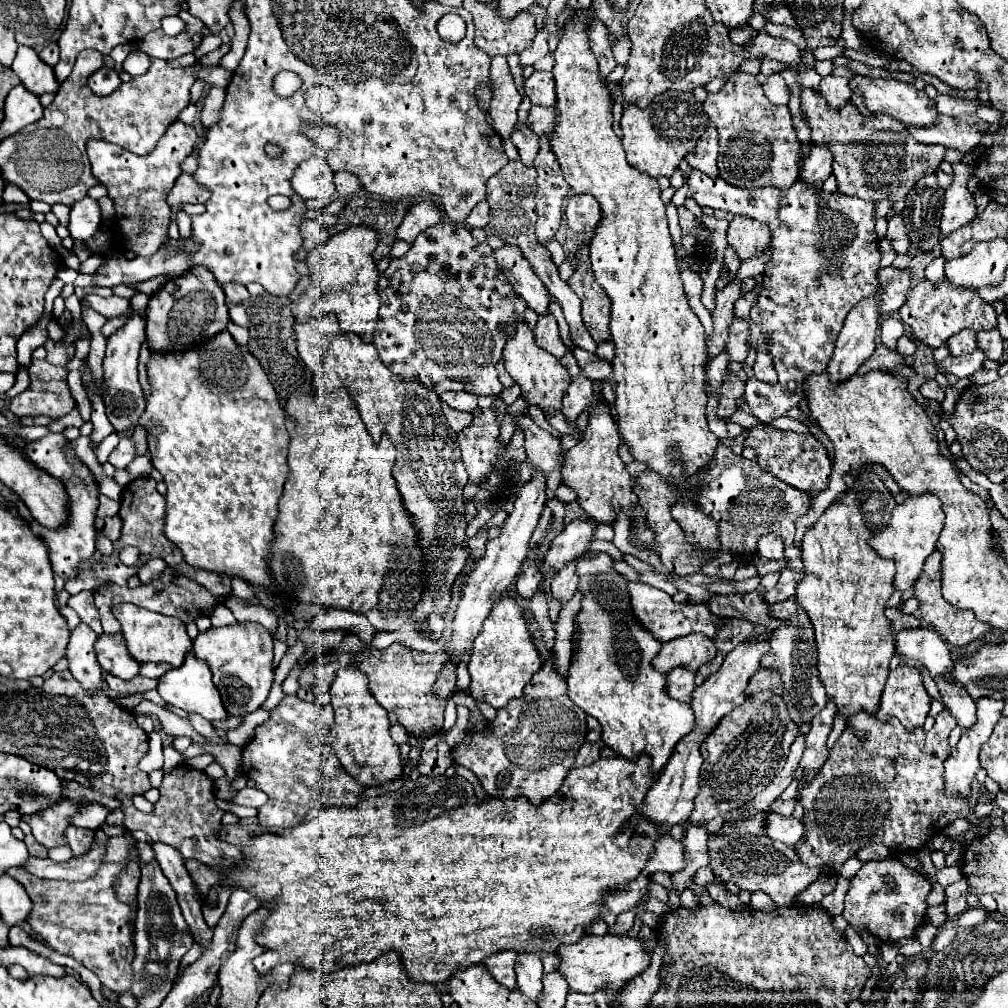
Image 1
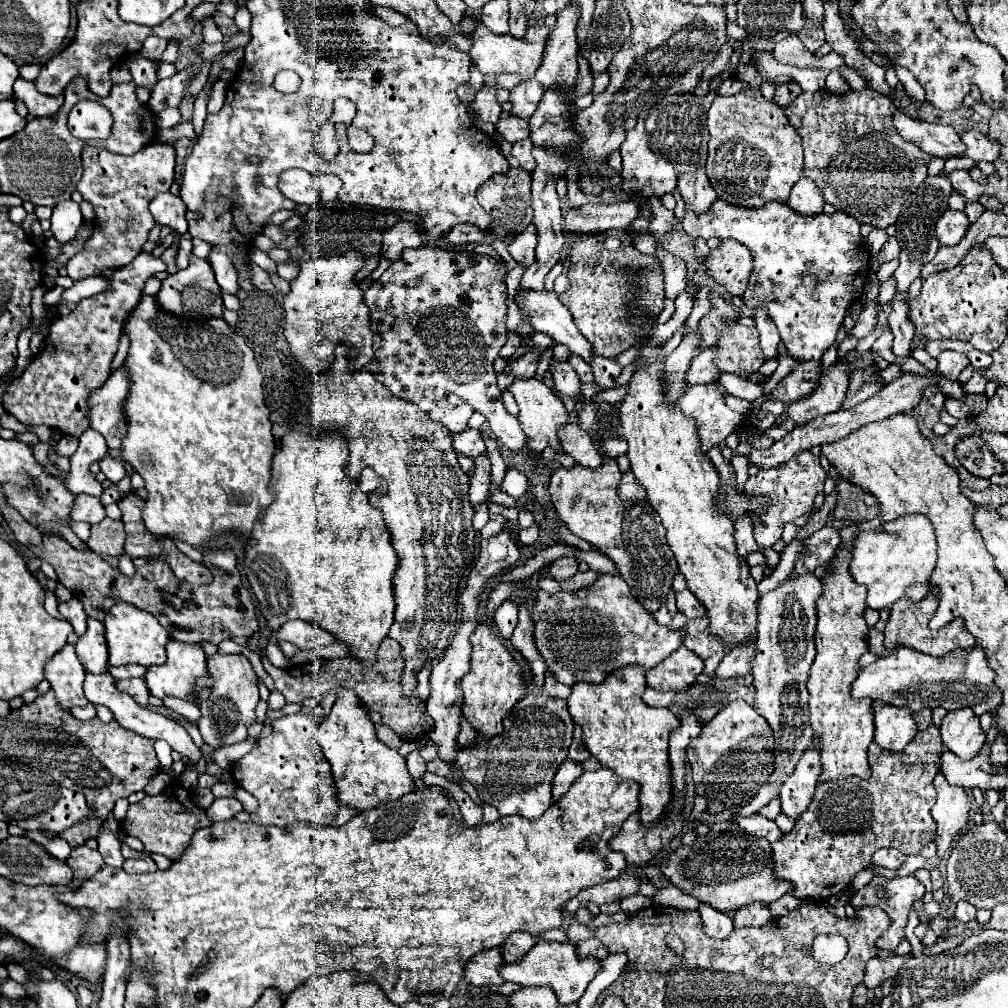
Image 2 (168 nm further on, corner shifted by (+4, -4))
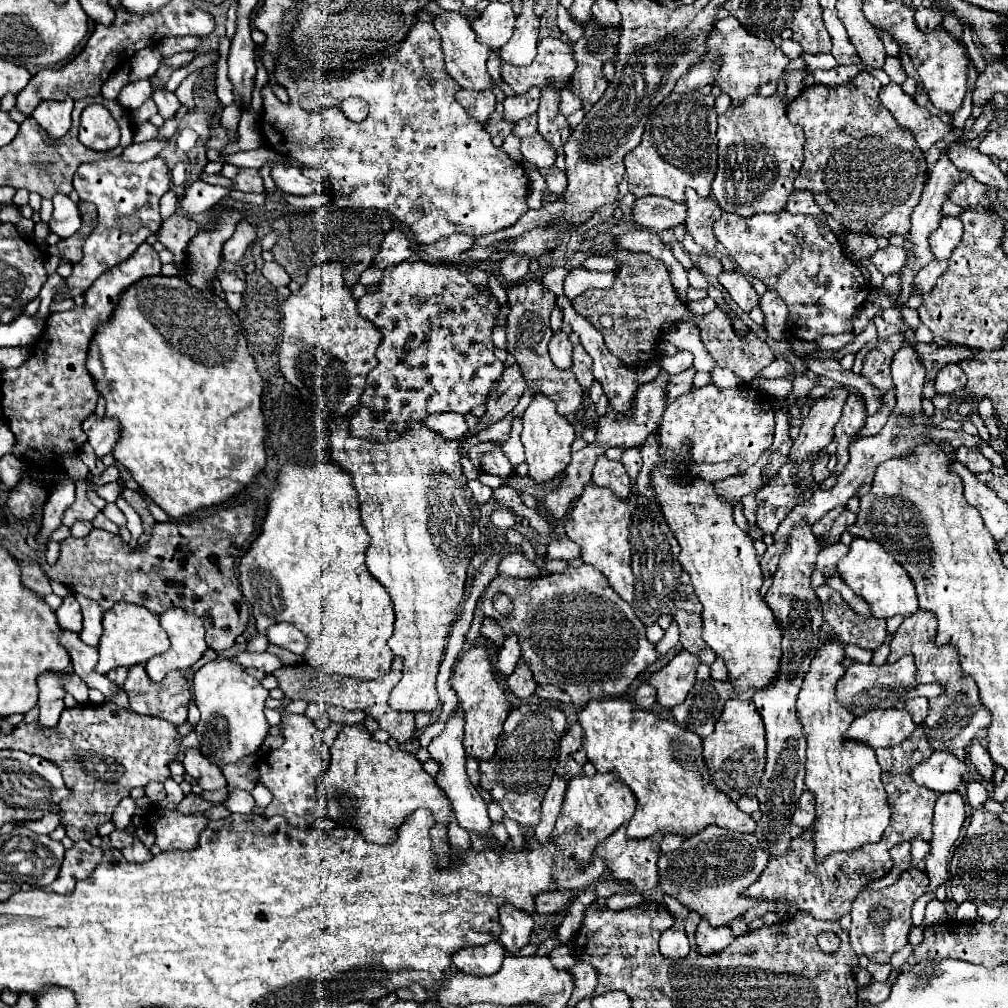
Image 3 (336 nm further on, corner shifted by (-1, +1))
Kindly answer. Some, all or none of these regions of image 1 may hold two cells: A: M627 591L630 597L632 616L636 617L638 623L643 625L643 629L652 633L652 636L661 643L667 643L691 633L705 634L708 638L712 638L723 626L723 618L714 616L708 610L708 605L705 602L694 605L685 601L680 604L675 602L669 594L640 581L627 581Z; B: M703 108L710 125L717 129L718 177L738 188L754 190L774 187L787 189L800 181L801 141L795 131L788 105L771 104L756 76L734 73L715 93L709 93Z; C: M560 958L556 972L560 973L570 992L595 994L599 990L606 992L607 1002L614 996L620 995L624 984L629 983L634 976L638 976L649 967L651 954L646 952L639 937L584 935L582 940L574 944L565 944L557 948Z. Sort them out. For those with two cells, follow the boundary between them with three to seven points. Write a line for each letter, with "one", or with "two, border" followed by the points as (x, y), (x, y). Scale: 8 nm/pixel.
A: one
B: one
C: one

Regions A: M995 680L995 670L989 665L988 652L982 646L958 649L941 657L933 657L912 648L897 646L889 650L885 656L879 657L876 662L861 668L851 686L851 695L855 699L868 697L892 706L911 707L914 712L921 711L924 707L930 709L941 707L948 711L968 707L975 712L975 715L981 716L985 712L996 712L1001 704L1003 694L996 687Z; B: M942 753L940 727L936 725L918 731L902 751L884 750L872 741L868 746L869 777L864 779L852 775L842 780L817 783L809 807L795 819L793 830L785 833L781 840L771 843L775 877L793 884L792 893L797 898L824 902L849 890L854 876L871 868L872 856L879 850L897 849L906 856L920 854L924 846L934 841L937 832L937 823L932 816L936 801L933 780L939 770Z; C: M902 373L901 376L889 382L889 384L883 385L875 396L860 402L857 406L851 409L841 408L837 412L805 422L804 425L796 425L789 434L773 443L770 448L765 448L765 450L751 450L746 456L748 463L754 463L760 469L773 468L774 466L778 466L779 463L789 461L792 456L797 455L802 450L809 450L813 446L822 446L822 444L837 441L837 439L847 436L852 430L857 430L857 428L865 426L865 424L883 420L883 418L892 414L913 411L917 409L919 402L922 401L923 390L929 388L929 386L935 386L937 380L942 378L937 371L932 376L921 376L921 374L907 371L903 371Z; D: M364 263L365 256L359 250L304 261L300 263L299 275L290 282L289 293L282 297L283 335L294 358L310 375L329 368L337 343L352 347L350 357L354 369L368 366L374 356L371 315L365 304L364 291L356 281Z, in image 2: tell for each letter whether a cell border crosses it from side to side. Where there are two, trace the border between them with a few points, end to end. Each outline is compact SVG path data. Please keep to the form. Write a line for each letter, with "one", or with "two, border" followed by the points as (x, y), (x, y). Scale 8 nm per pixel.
A: one
B: one
C: one
D: one

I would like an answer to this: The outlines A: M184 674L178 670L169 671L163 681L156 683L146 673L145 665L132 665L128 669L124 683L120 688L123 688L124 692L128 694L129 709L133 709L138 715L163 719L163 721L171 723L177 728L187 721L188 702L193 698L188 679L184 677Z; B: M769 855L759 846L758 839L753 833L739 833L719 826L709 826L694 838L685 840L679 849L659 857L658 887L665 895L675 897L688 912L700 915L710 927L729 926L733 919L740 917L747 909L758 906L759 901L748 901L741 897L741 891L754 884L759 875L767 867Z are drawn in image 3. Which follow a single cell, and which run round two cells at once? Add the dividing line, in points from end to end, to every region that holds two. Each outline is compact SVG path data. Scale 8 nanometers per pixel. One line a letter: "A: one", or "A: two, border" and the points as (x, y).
A: one
B: one

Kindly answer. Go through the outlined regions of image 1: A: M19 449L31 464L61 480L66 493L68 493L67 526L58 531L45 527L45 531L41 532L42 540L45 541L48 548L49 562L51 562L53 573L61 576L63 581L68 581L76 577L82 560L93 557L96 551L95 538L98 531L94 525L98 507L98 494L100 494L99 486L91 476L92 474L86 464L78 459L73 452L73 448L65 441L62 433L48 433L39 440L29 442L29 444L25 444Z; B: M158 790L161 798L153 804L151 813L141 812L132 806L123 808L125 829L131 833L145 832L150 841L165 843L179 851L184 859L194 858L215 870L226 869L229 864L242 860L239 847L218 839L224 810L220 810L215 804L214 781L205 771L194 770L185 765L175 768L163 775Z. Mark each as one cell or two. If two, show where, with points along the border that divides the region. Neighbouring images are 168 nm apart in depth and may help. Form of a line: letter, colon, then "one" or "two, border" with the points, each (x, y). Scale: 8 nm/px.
A: one
B: one

